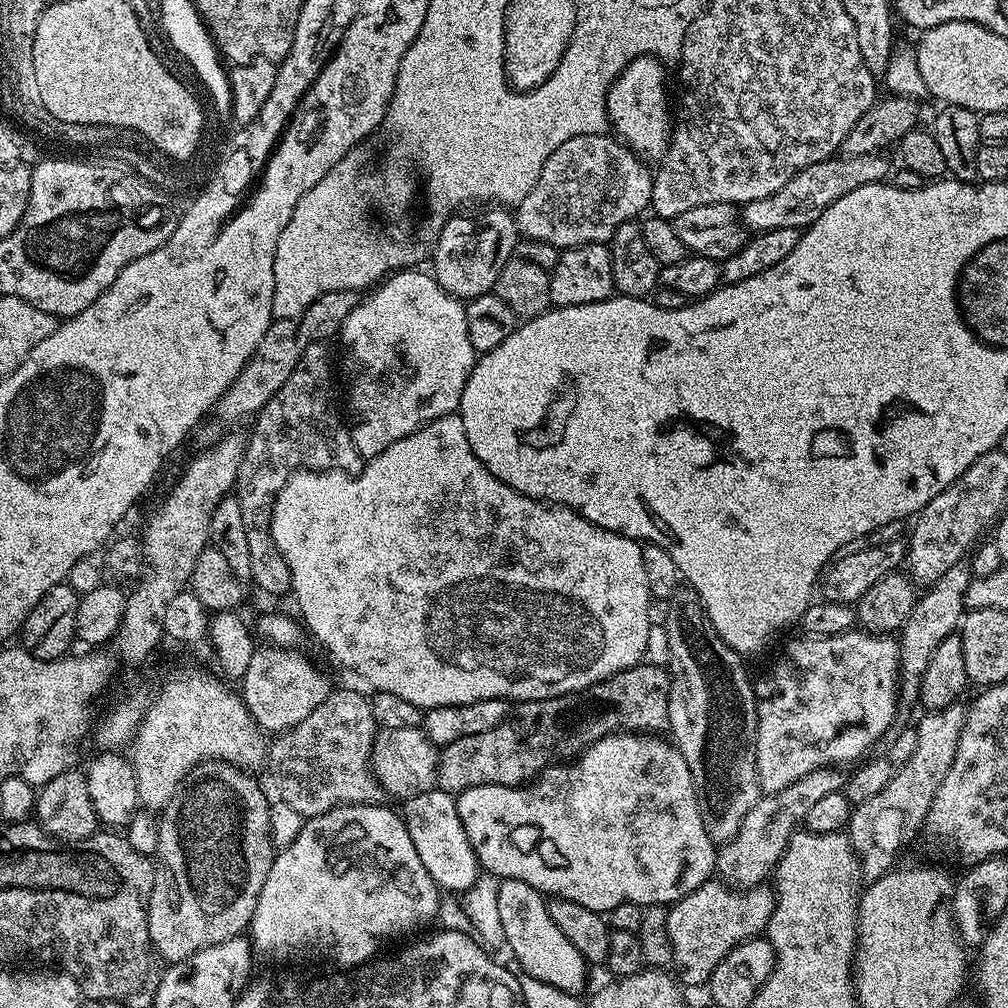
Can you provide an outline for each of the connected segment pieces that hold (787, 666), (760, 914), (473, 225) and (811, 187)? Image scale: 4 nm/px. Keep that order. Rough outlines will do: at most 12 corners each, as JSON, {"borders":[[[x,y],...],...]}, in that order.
{"borders":[[[792,640],[756,690],[765,793],[855,765],[896,720],[900,645]],[[710,878],[668,908],[679,983],[767,929],[771,883]],[[488,206],[443,221],[430,272],[465,302],[495,289],[516,218]],[[884,154],[806,166],[743,205],[749,233],[807,230],[842,194],[879,184]]]}

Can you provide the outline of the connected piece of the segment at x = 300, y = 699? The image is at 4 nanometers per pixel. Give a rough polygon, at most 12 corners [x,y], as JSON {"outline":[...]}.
{"outline":[[261,647],[239,681],[265,733],[289,732],[334,691],[302,653]]}

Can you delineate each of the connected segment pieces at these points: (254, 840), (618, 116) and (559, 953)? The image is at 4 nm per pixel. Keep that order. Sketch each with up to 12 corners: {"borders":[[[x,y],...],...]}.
{"borders":[[[200,762],[159,813],[150,938],[164,962],[251,925],[270,796]],[[634,58],[606,94],[611,131],[645,162],[672,137],[665,65]],[[500,880],[498,918],[519,971],[580,994],[583,954],[534,886]]]}

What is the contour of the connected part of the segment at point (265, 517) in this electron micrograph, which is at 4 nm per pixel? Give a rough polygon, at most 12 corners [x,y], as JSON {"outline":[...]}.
{"outline":[[311,344],[251,421],[234,494],[251,583],[289,595],[272,537],[292,473],[364,469]]}

